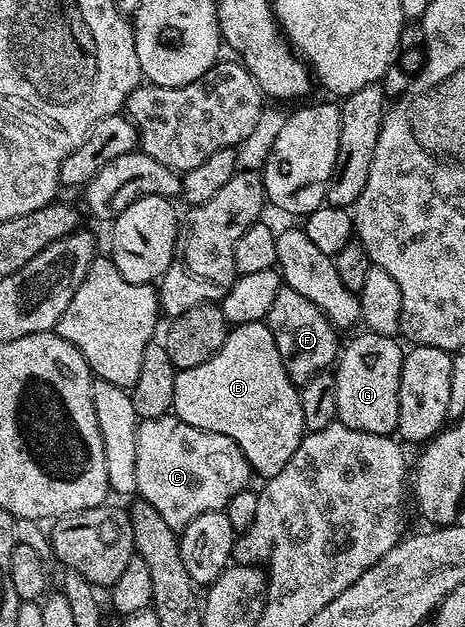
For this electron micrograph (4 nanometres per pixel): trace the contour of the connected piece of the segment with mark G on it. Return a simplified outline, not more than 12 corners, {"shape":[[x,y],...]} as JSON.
{"shape":[[367,330],[333,372],[337,422],[393,436],[397,338]]}

